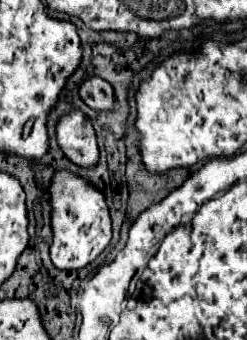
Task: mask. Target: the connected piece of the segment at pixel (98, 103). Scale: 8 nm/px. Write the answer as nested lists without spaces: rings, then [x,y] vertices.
[[[88,76],[80,82],[78,88],[80,98],[94,110],[112,110],[114,108],[114,92],[112,86],[100,76]]]

